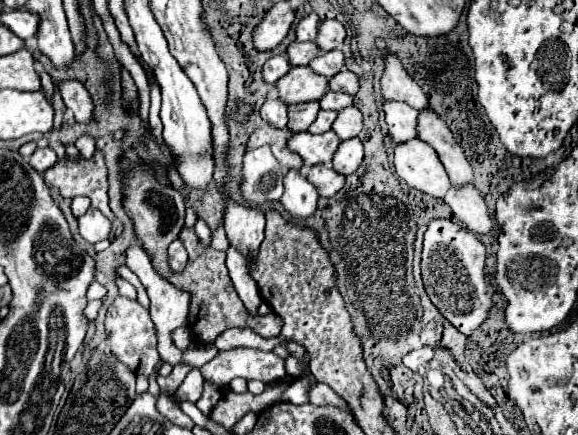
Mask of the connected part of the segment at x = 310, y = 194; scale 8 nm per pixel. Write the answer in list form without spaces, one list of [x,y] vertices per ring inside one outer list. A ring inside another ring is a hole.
[[[288,170],[284,178],[284,194],[280,198],[284,210],[292,218],[308,218],[316,210],[318,192],[310,186],[308,178],[300,170]]]

